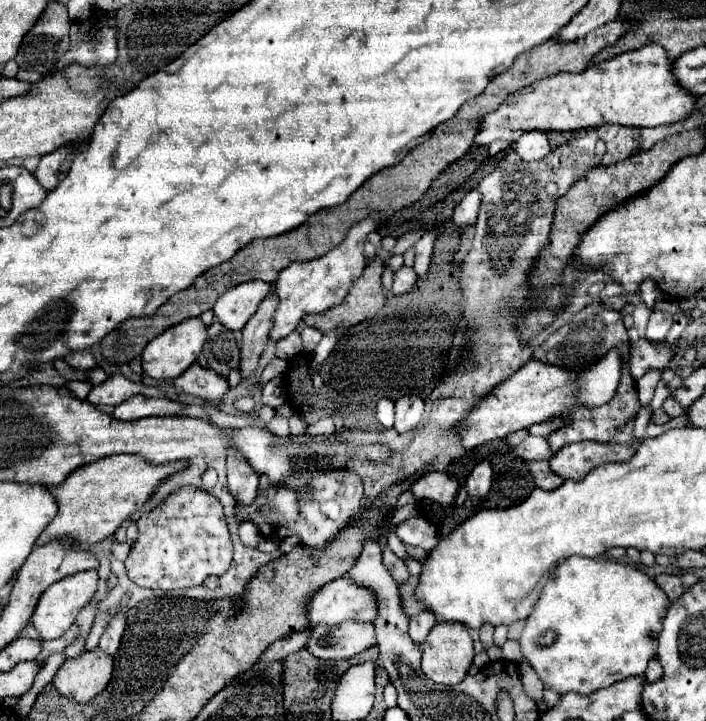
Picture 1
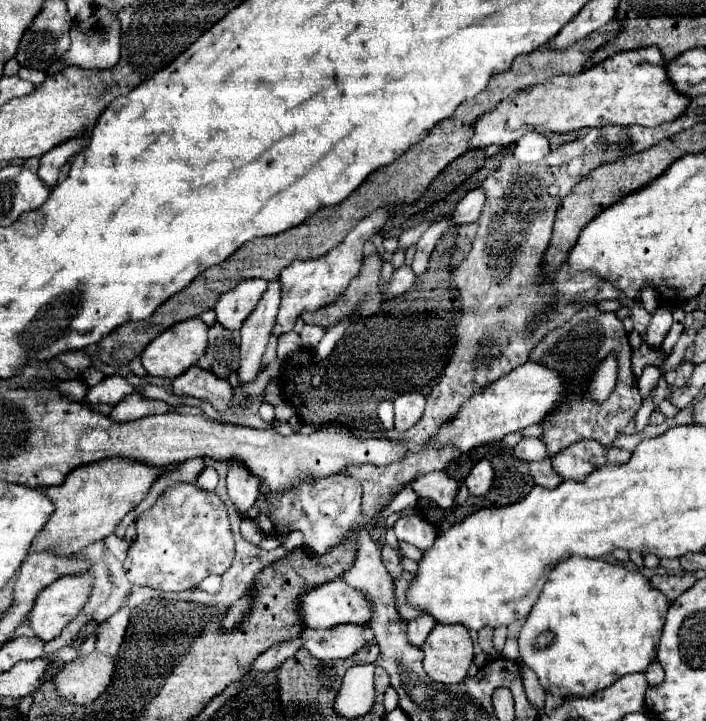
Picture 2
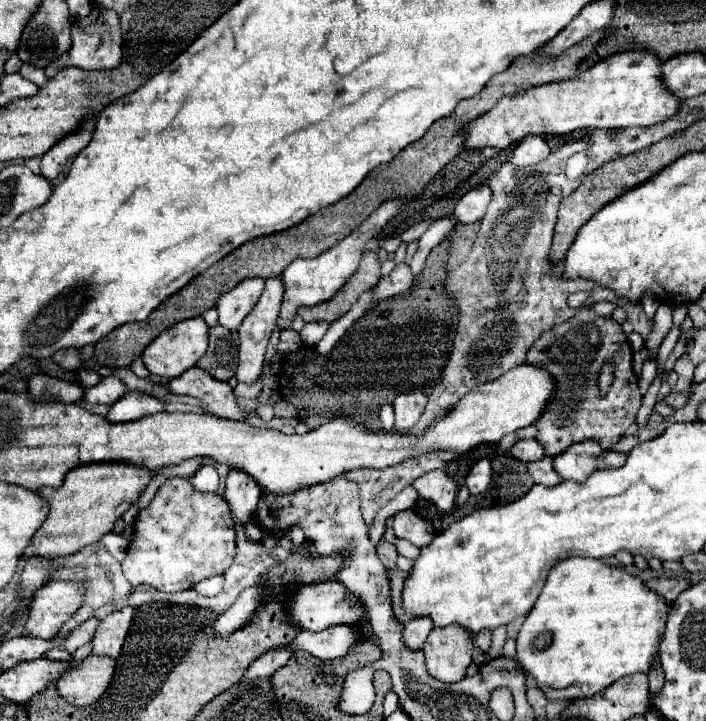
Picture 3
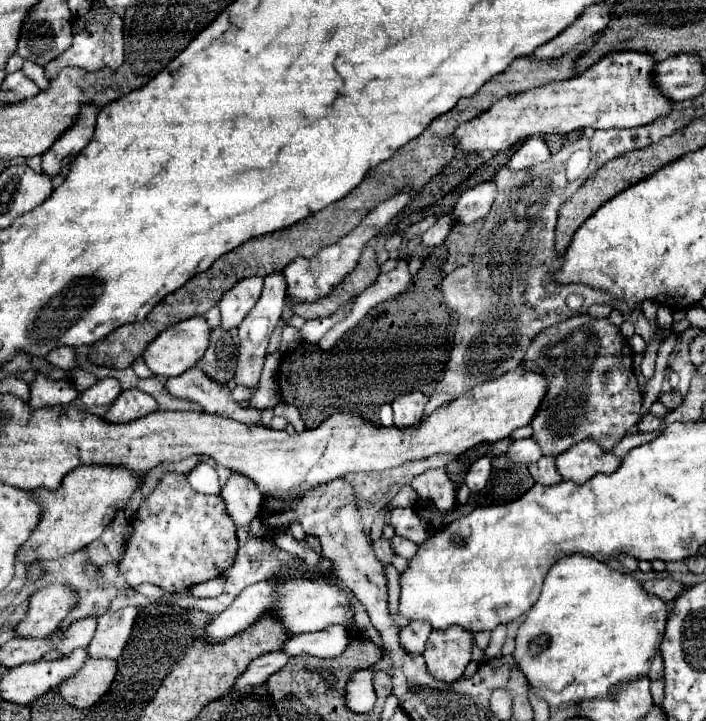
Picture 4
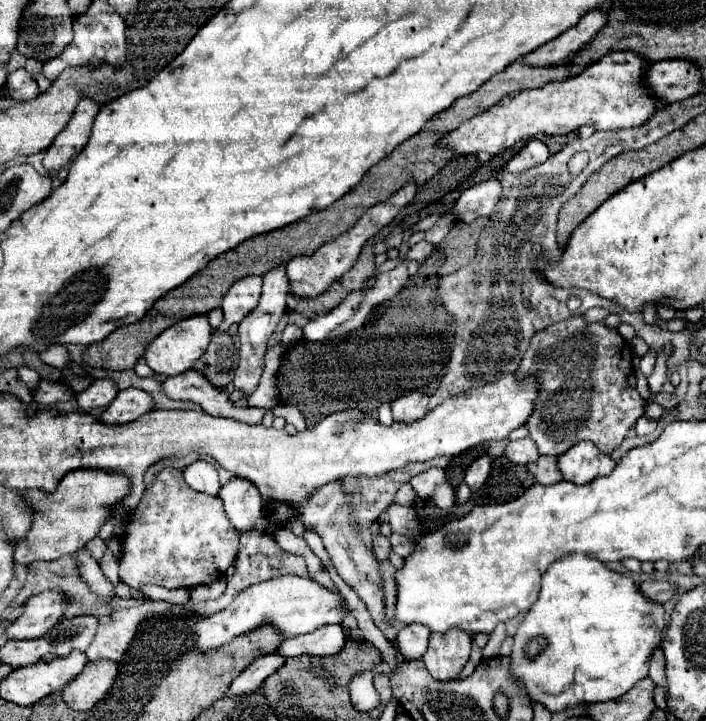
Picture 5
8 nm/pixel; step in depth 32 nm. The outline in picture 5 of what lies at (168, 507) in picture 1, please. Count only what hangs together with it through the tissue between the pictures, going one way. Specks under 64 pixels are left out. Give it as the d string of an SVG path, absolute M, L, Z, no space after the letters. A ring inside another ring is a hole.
M162 468L144 490L134 512L126 516L120 582L134 590L140 590L146 584L194 588L220 580L234 564L236 554L238 534L226 518L220 498L192 490L178 468Z

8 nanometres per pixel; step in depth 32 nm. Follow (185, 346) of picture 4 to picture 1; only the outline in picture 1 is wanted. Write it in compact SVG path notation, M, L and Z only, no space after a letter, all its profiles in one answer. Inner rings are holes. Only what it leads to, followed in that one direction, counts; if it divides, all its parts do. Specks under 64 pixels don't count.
M188 318L168 330L164 330L160 336L156 336L152 342L148 342L148 346L144 348L142 352L142 368L144 368L144 374L148 374L150 378L156 378L156 380L174 380L178 378L188 366L192 366L204 344L206 344L206 326L202 324L200 318Z

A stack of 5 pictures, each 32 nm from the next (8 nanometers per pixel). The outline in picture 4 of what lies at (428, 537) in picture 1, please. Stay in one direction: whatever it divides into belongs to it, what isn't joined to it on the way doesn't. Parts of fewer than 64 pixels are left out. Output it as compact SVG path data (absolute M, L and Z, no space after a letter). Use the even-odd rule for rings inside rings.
M392 508L390 524L398 536L404 536L416 544L420 544L420 542L424 542L424 538L428 538L426 524L418 518L418 514L412 508Z

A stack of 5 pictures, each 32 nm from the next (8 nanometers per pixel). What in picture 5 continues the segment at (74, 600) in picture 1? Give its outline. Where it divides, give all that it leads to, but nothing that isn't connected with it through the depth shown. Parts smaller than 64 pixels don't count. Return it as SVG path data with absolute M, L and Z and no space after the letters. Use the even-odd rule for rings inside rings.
M46 590L28 598L24 614L4 630L8 640L32 640L44 636L64 618L64 602L66 596L58 590Z

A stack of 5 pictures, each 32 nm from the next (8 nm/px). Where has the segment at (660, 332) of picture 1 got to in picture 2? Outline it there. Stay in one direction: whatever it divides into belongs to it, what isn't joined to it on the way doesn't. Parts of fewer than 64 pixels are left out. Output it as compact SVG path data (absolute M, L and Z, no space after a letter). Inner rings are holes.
M659 307L652 320L650 320L650 326L648 326L648 332L646 332L646 338L644 342L650 346L650 348L658 348L662 344L662 340L666 338L670 326L672 326L673 318L672 311L666 307Z

